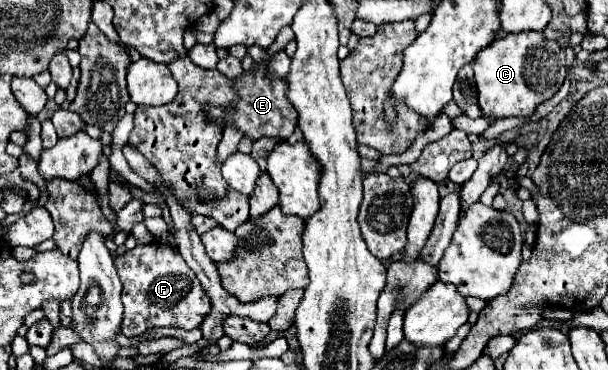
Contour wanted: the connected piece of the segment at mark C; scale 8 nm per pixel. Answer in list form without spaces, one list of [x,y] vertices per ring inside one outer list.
[[[519,32],[495,38],[481,54],[477,54],[475,64],[475,84],[477,100],[483,116],[487,118],[529,118],[535,108],[549,100],[565,80],[565,52],[563,48],[547,40],[541,32]]]

